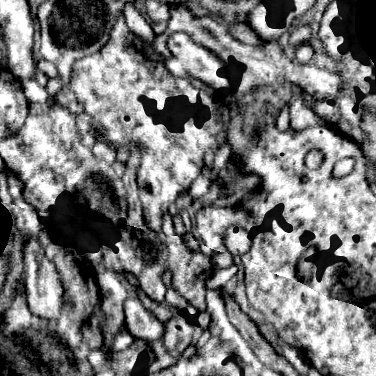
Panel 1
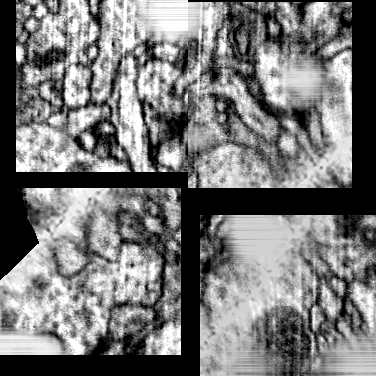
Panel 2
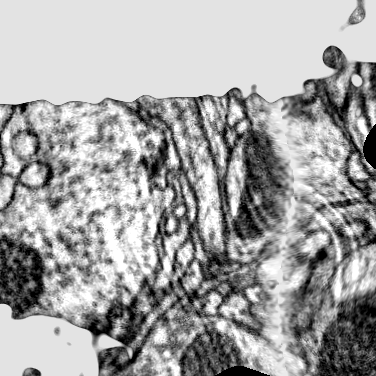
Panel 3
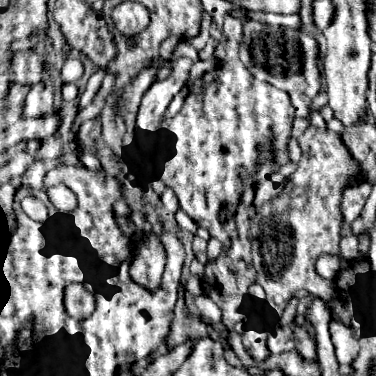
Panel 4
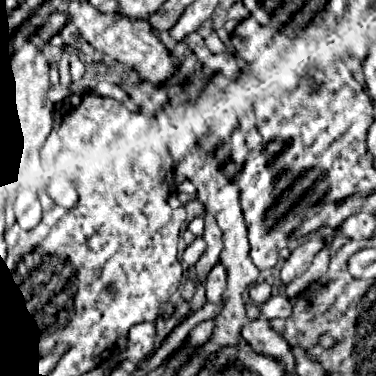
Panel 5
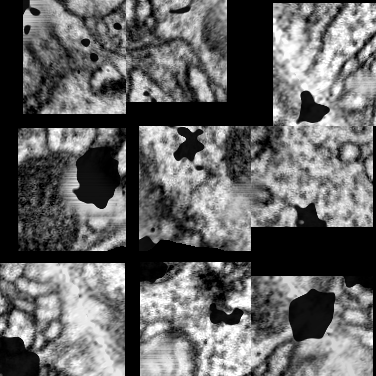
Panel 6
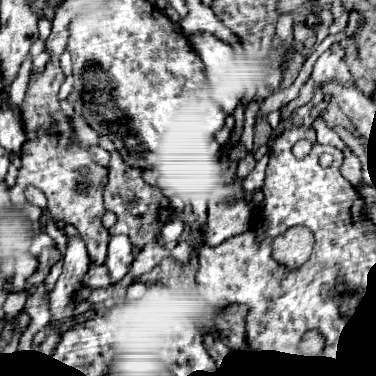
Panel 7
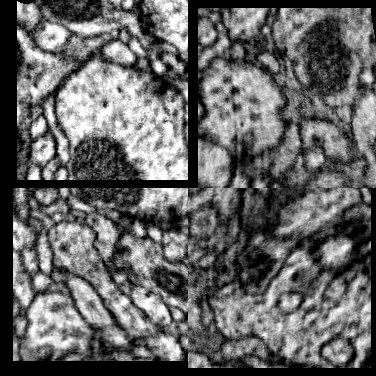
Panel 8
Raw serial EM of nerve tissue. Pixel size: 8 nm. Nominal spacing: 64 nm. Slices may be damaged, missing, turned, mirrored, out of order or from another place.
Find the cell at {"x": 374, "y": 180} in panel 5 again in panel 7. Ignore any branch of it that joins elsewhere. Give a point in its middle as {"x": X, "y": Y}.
{"x": 54, "y": 159}

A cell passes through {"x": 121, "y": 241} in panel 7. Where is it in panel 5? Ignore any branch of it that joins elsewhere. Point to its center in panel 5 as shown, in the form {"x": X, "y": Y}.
{"x": 258, "y": 334}

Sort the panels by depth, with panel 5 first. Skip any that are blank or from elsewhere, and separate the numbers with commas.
5, 3, 6, 1, 4, 7, 2, 8

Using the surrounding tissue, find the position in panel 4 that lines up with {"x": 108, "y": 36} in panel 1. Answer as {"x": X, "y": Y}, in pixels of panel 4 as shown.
{"x": 244, "y": 71}

